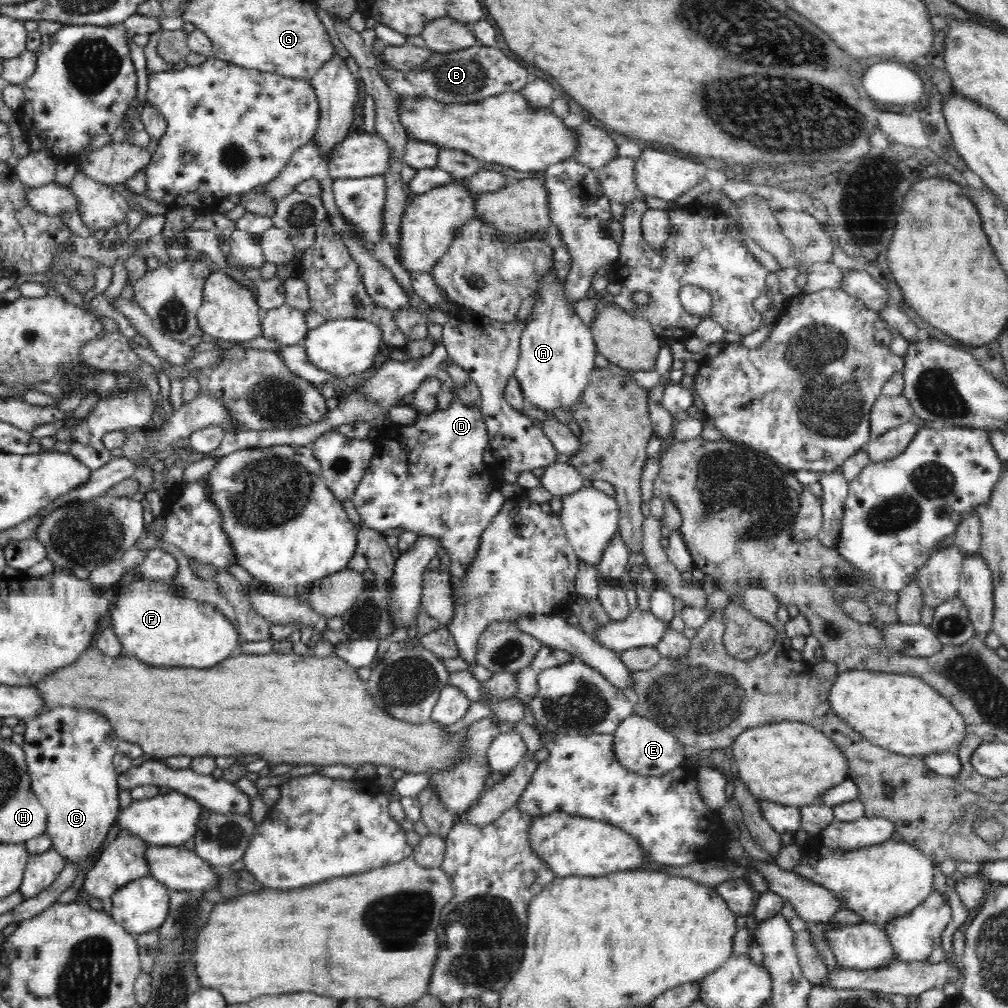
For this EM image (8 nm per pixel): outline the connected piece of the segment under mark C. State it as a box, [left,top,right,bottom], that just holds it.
[23,707,120,866]

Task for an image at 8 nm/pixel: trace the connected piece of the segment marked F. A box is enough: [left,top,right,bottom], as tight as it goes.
[106,579,239,668]

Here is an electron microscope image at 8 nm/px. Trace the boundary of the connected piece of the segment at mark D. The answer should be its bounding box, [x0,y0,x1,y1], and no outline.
[351,398,508,590]

